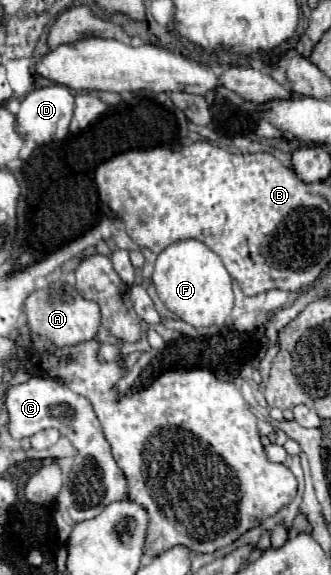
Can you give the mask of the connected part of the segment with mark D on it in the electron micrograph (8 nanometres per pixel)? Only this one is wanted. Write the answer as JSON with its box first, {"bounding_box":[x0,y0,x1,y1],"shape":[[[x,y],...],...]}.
{"bounding_box":[16,84,74,146],"shape":[[[52,84],[46,88],[36,88],[30,94],[26,94],[24,100],[20,102],[20,110],[16,114],[16,132],[24,140],[32,140],[38,146],[48,144],[48,142],[60,142],[68,134],[72,108],[74,108],[74,94],[68,86]]]}

